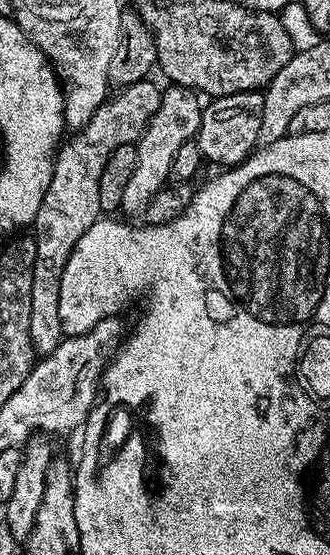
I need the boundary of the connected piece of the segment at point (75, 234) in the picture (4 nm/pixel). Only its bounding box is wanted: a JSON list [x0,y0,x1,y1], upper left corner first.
[30,78,162,356]

